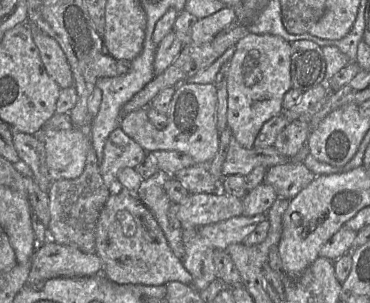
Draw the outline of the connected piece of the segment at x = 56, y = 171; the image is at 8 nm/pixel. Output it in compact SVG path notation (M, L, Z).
M72 127L43 132L46 165L53 181L75 179L86 166L90 138Z

